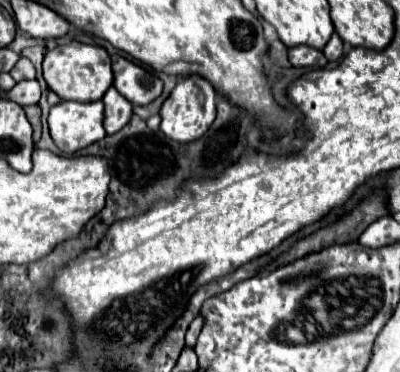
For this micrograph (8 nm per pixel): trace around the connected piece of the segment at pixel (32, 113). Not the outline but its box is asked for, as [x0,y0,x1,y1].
[24,104,42,142]

